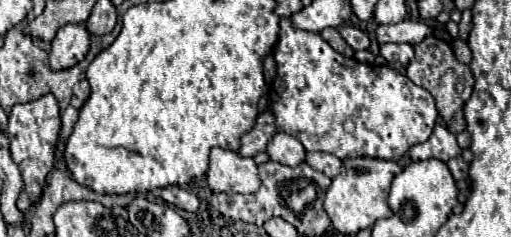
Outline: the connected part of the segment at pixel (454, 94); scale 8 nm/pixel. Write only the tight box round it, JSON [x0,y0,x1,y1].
[407,35,475,135]

